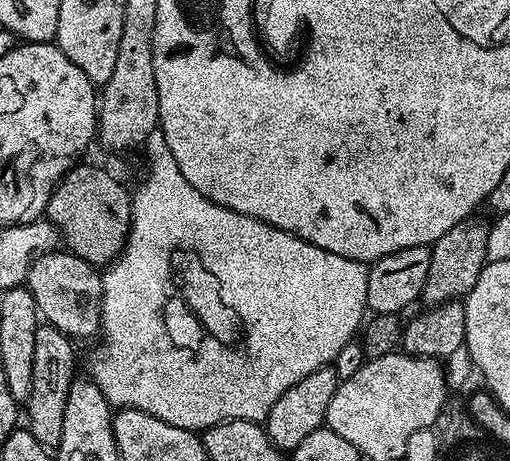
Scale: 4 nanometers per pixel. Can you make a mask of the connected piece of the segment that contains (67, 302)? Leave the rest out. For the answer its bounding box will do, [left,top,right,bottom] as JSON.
[25,250,101,340]

